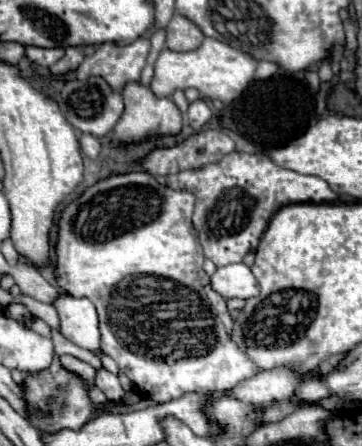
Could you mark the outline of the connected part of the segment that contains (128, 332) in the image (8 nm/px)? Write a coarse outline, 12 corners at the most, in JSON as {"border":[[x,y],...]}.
{"border":[[109,176],[57,280],[141,396],[259,372],[195,254],[195,196]]}

